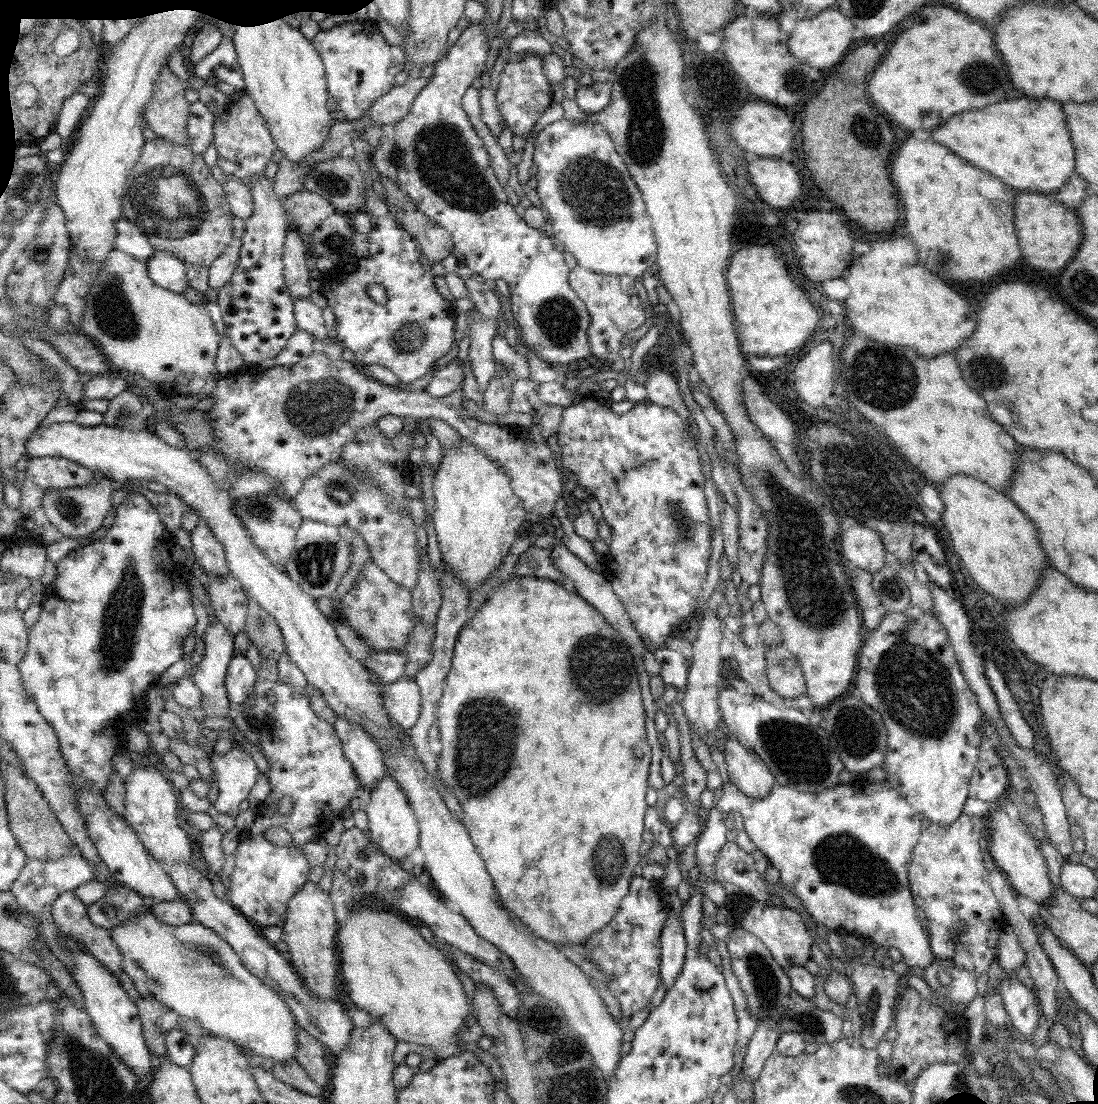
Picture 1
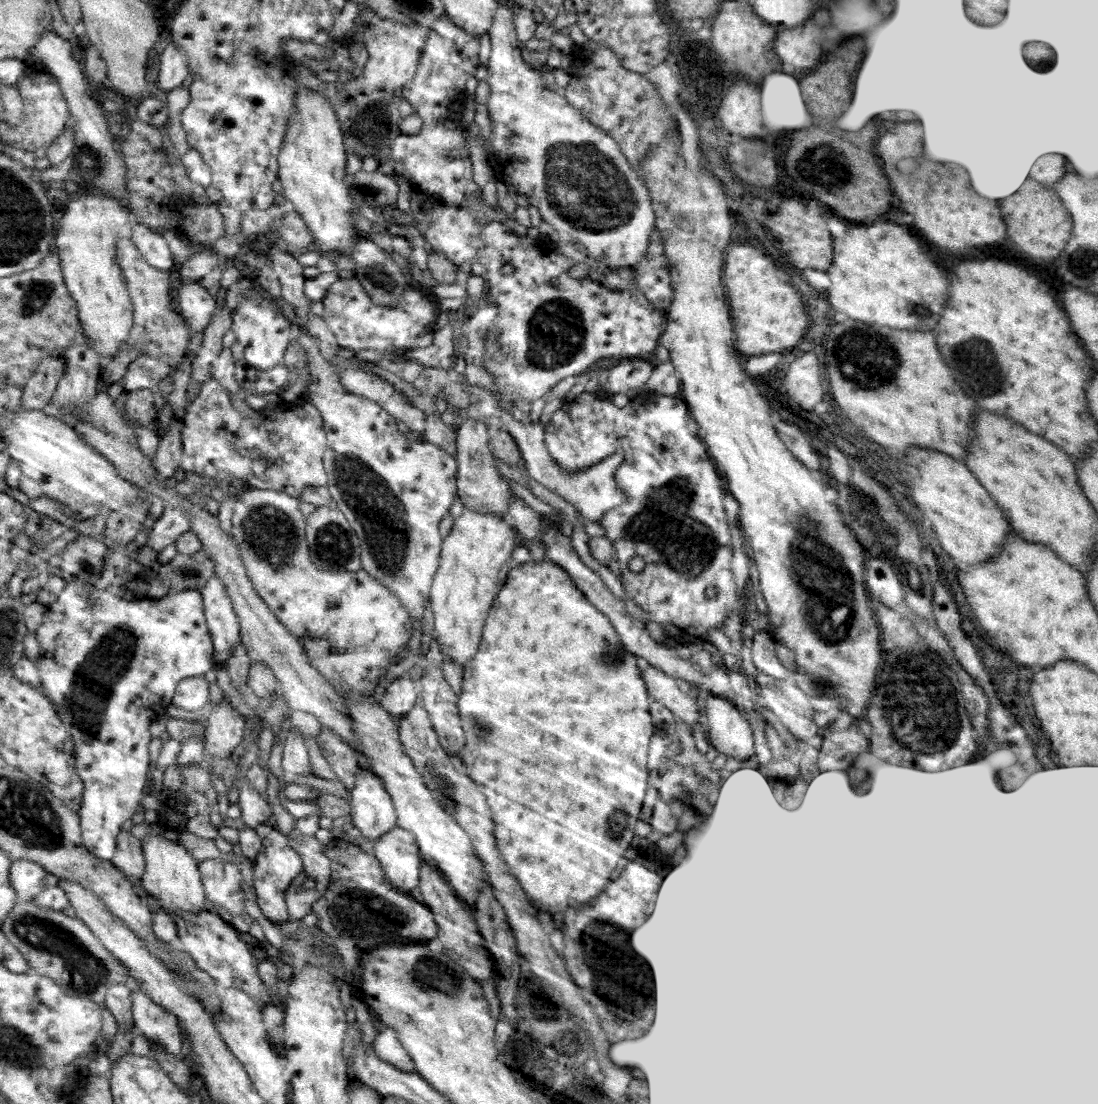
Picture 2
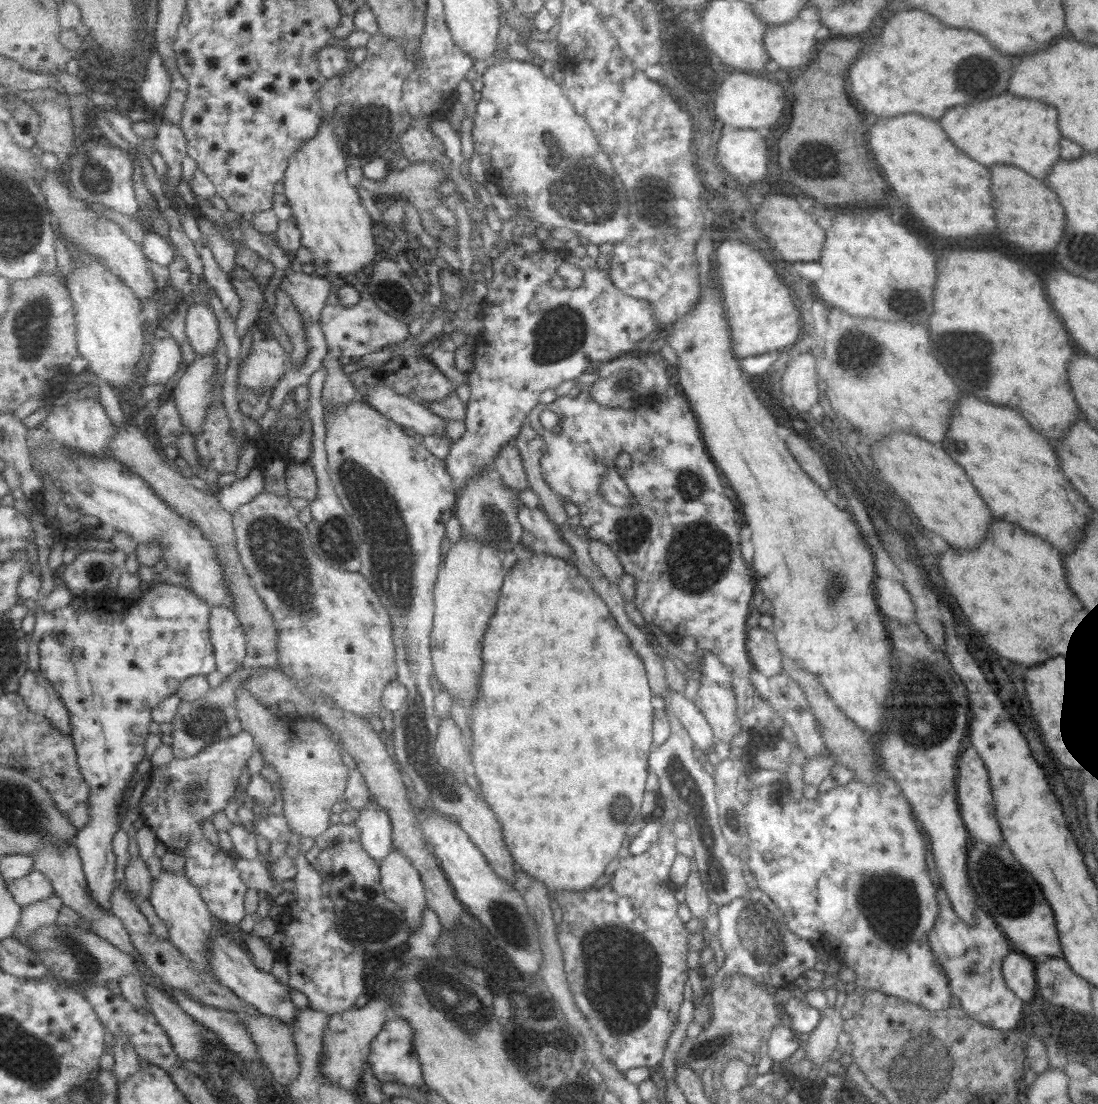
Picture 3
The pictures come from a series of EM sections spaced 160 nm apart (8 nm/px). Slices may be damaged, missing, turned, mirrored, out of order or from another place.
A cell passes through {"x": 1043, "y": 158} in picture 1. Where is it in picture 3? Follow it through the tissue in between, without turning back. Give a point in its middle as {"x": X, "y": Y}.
{"x": 1023, "y": 133}

